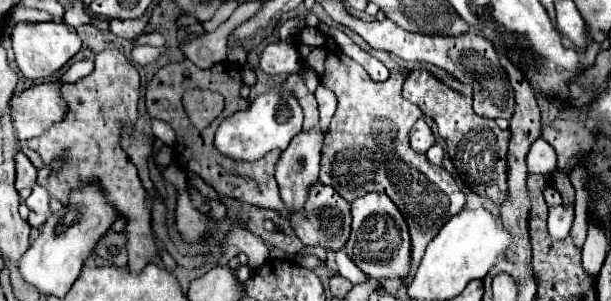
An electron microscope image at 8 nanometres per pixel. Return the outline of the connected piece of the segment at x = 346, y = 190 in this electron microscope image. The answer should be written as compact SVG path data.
M317 27L301 29L295 35L293 45L299 51L301 65L305 63L307 69L315 71L319 81L337 97L337 111L327 129L327 143L323 145L319 181L331 185L349 203L365 193L381 191L399 207L409 225L413 243L411 281L425 247L439 229L463 209L465 195L443 167L433 165L423 153L415 153L409 147L409 129L421 119L421 111L401 97L407 73L391 71L387 81L375 83L359 63L343 55L339 45Z

